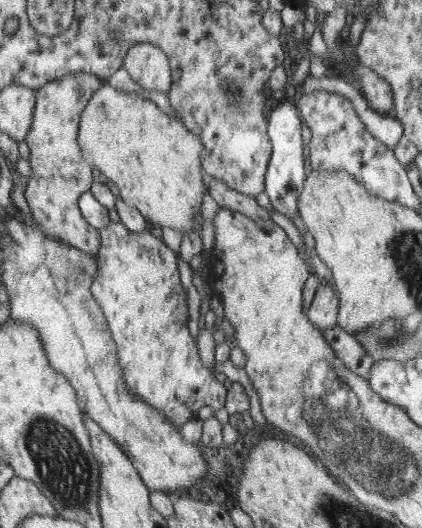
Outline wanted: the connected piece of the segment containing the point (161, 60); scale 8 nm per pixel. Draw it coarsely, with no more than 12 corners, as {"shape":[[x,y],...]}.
{"shape":[[139,42],[124,68],[143,89],[167,94],[172,69],[161,48]]}

